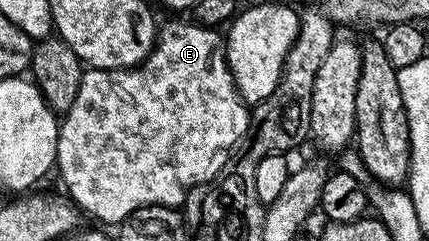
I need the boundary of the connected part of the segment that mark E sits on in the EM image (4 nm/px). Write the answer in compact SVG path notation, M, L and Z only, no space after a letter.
M193 21L190 22L170 22L166 27L164 25L157 31L157 38L154 44L154 50L151 51L150 55L144 61L139 63L138 66L133 66L130 69L125 70L94 70L87 69L83 73L82 79L80 80L80 92L76 96L76 100L72 104L70 111L64 115L61 119L59 128L58 128L58 157L56 159L56 174L59 174L62 177L62 182L66 185L65 193L69 195L72 199L75 206L78 207L79 211L91 214L94 218L99 218L102 222L114 222L113 224L120 224L125 220L128 215L132 212L136 212L136 208L141 206L173 206L175 208L181 207L183 202L186 199L186 194L190 190L195 189L203 184L205 180L210 180L217 173L218 169L222 166L223 162L226 161L227 155L234 149L235 146L241 141L242 137L245 136L245 133L248 132L249 122L250 122L250 113L251 107L243 103L242 98L238 94L238 89L234 86L234 77L230 71L230 66L226 63L226 43L224 41L223 35L219 33L217 29L211 28L209 26L200 26L195 24Z

